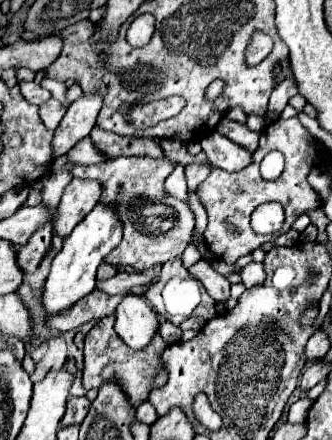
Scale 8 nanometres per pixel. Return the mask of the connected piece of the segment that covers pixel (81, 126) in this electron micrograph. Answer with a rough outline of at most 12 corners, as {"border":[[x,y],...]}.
{"border":[[83,93],[55,129],[55,157],[91,133],[101,93]]}

